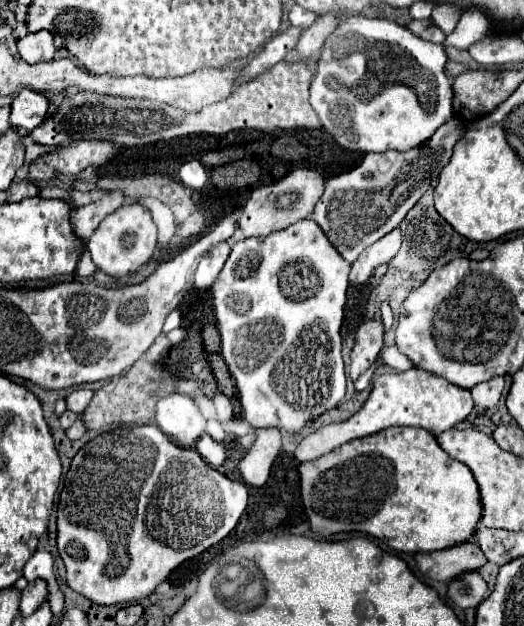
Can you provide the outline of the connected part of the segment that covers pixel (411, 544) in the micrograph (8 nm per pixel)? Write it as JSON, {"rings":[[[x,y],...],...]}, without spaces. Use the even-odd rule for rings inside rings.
{"rings":[[[390,427],[386,431],[378,431],[378,435],[344,443],[320,459],[302,463],[300,491],[306,517],[314,533],[326,537],[342,531],[360,531],[380,539],[390,549],[404,553],[438,551],[464,543],[478,529],[478,515],[482,515],[482,507],[478,507],[478,483],[474,483],[474,475],[466,471],[464,463],[450,459],[450,455],[438,447],[438,441],[432,433],[418,427]],[[362,459],[366,459],[366,467],[360,463],[362,467],[358,469],[358,463],[354,461]],[[352,469],[356,471],[354,475],[350,475]]]}

